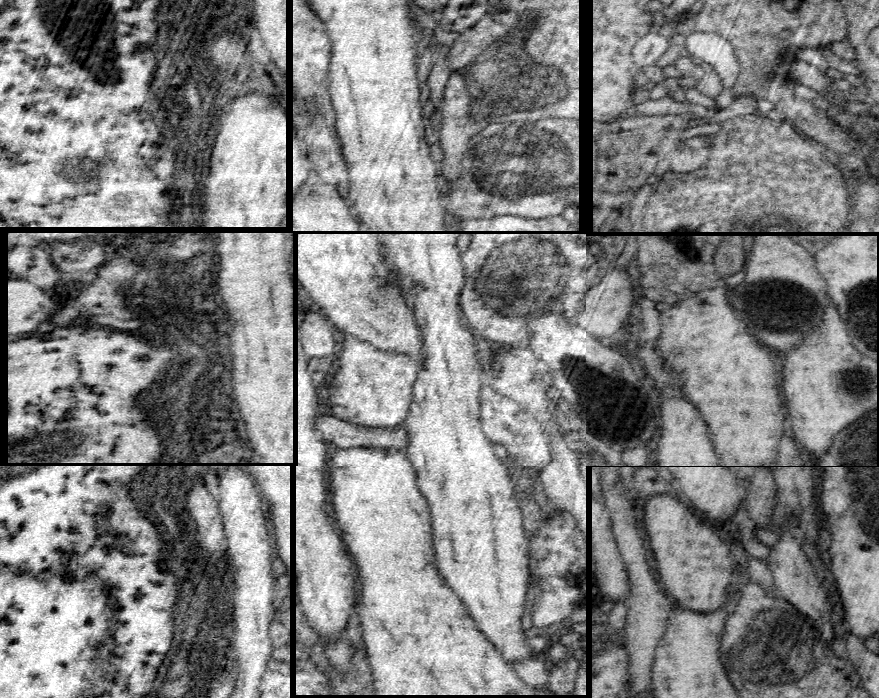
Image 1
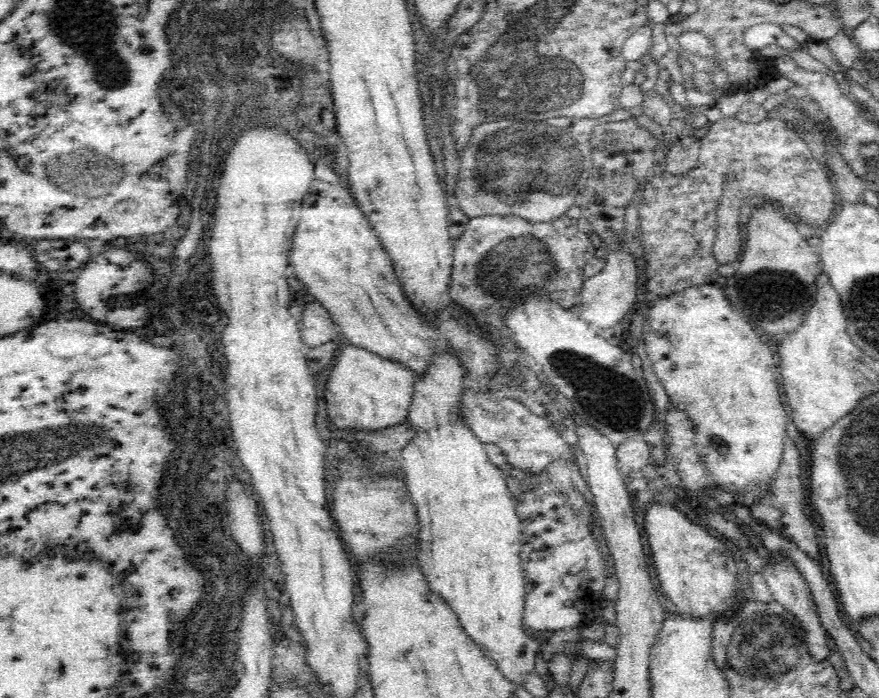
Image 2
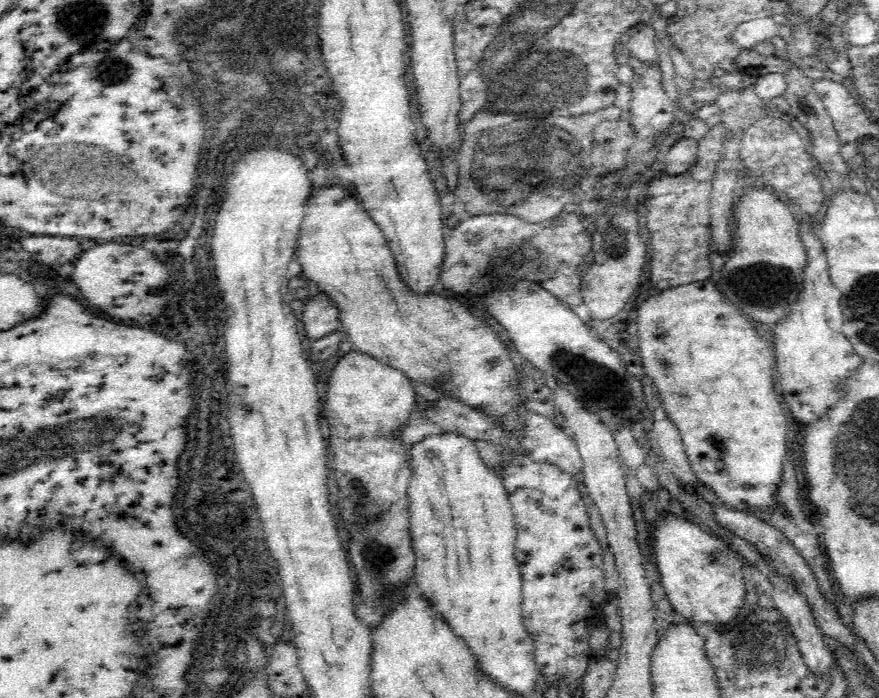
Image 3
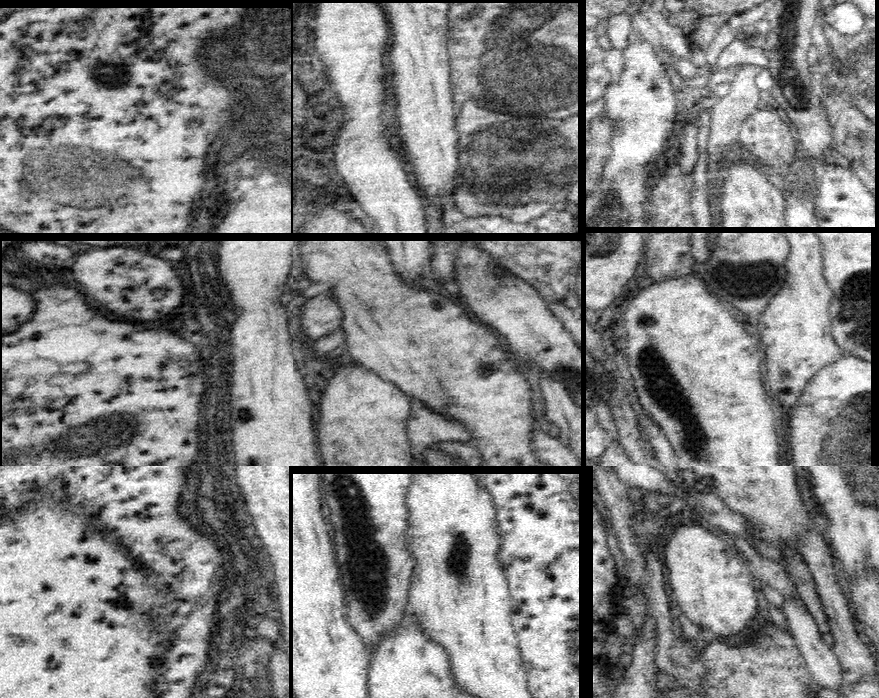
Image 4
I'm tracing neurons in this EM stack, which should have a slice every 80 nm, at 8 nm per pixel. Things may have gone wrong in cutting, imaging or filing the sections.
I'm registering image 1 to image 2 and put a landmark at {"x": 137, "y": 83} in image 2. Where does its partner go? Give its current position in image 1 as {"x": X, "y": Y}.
{"x": 130, "y": 77}

